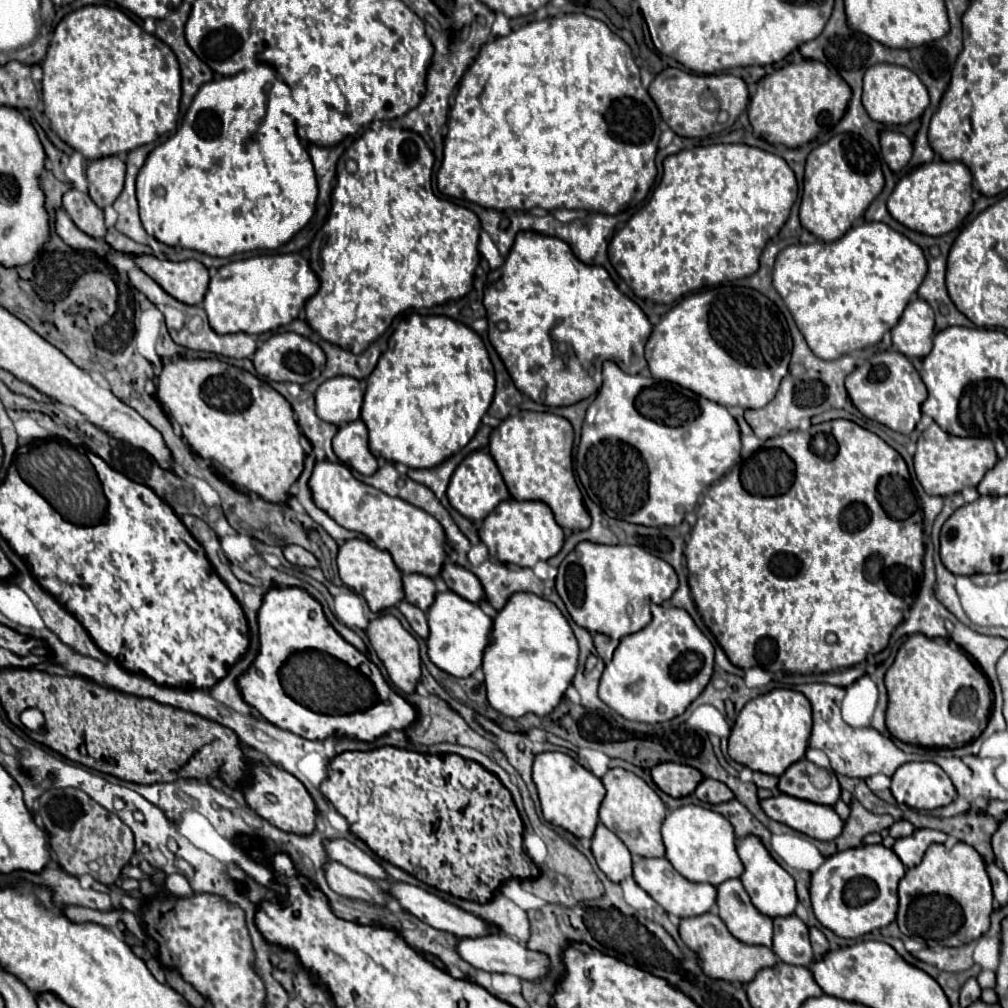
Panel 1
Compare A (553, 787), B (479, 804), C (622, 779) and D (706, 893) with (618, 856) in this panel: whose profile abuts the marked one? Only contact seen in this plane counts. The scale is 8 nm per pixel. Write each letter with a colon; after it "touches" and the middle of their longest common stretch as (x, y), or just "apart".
A: touches (594, 831)
B: apart
C: touches (618, 837)
D: touches (631, 866)

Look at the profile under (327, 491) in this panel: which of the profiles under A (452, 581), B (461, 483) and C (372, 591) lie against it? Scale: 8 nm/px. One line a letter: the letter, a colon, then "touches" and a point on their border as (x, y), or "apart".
A: touches (442, 567)
B: apart
C: touches (388, 552)

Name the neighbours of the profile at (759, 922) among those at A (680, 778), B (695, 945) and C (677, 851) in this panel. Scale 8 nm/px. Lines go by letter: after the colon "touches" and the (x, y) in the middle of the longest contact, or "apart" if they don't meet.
A: apart
B: touches (736, 937)
C: touches (726, 880)

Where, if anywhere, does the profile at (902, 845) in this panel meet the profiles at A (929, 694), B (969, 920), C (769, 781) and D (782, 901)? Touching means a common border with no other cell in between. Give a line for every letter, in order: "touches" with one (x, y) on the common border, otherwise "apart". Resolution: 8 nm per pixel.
A: apart
B: touches (925, 852)
C: apart
D: apart

